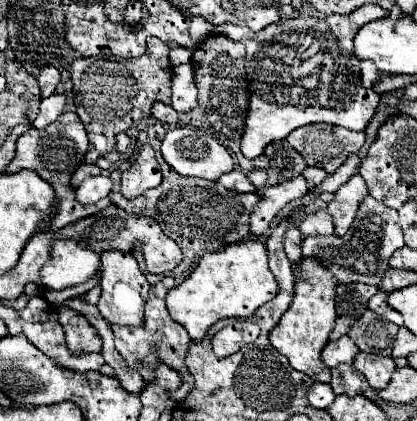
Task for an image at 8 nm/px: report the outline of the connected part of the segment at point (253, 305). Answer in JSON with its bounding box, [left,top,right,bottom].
[166,239,280,339]

